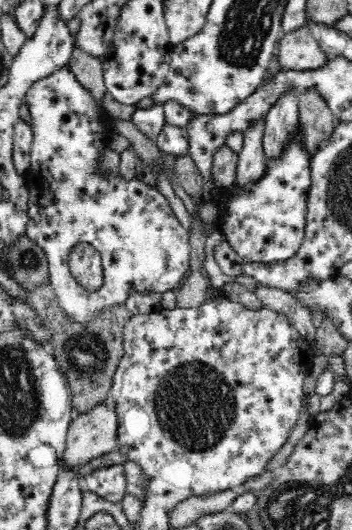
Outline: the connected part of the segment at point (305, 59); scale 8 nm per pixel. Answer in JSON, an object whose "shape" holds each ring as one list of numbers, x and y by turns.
{"shape":[[308,24,284,31,276,46,274,59,280,69,299,70,319,67,325,53,314,38]]}

